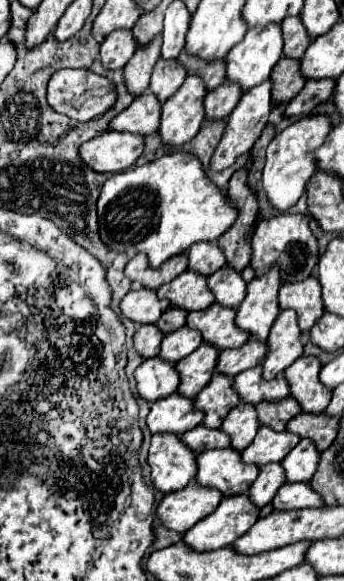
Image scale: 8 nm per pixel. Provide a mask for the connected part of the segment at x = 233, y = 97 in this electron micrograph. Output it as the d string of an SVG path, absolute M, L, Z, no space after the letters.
M222 84L220 88L212 90L204 98L204 112L206 120L220 122L230 116L230 112L236 108L242 92L236 92L236 88L228 88L228 84Z

